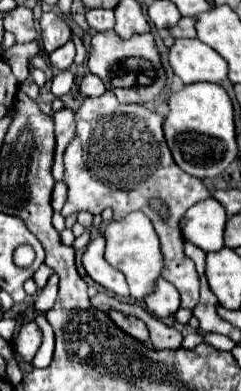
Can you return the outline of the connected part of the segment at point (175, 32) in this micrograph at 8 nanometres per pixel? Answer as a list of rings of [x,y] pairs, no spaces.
[[[182,17],[178,21],[178,25],[170,27],[168,29],[170,35],[174,39],[180,39],[180,37],[196,37],[196,31],[194,31],[194,17]]]

